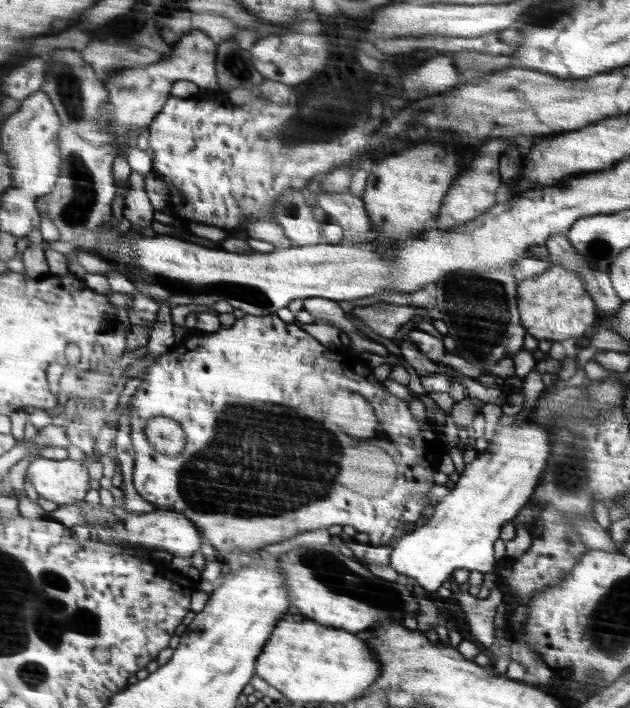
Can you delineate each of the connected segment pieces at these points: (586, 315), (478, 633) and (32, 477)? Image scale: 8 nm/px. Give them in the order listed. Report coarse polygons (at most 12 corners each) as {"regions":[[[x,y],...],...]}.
{"regions":[[[562,265],[518,283],[538,341],[578,338],[596,320],[585,280]],[[449,584],[474,638],[494,644],[494,616],[504,601],[497,587],[478,600]],[[38,458],[25,480],[61,505],[82,501],[88,472],[76,462]]]}

